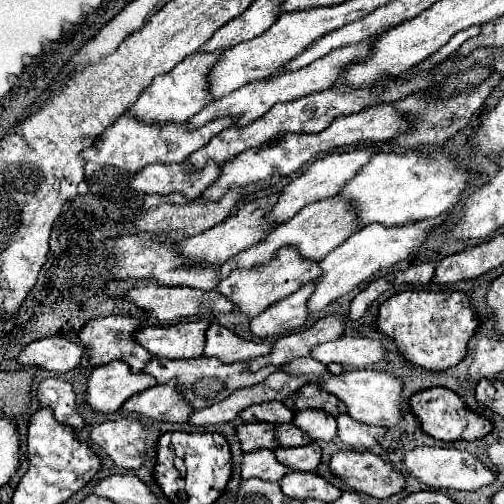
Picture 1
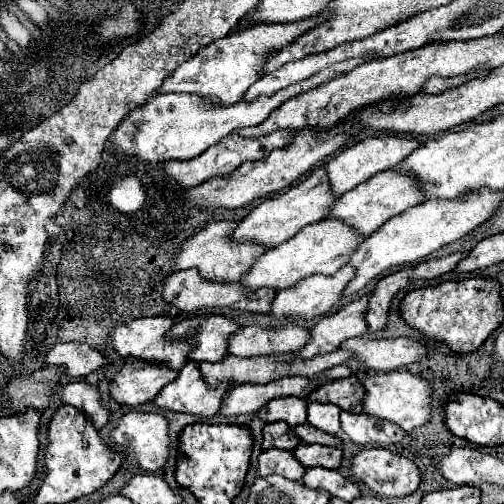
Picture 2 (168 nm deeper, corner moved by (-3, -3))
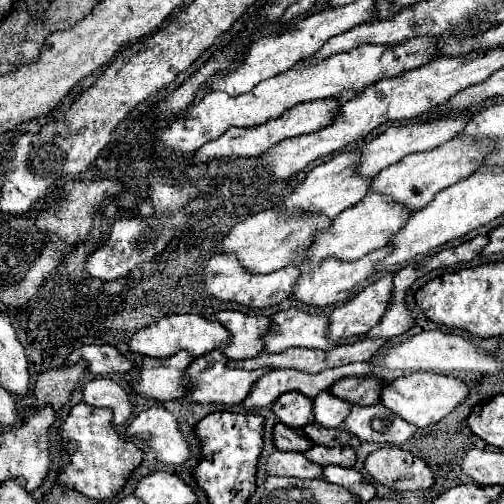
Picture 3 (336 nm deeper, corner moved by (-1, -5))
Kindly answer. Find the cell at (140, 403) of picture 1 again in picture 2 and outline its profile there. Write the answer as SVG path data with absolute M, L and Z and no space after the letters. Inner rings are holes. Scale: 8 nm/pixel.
M189 360L181 368L179 376L159 392L153 404L187 414L217 414L229 390L229 382L219 382L217 388L209 388L199 364Z

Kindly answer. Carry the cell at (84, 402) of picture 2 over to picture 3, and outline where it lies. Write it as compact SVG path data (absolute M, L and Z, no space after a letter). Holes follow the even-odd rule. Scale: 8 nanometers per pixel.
M109 378L87 382L83 386L83 402L93 408L111 408L115 426L123 424L131 416L129 394Z

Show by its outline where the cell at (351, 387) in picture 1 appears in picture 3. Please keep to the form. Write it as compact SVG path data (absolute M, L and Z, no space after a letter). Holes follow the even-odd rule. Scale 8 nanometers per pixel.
M413 372L407 376L399 376L393 382L383 384L381 388L381 404L395 412L399 418L407 420L409 424L415 424L419 428L427 428L429 424L435 424L443 416L447 416L457 404L461 404L467 398L467 386L451 376L435 374L435 372Z

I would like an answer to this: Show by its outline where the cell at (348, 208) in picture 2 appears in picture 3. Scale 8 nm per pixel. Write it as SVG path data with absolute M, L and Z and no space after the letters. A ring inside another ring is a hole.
M453 138L433 150L407 156L399 164L385 168L371 180L369 190L375 194L391 196L395 202L399 202L413 214L413 212L421 210L427 202L431 202L433 196L439 194L441 190L445 190L447 186L453 186L459 180L471 176L481 166L483 156L487 156L489 150L491 150L491 144L487 144L483 140L463 140L463 138L455 140Z

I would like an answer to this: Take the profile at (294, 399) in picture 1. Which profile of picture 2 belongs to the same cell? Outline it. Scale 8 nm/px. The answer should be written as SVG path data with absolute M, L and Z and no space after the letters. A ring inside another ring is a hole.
M349 376L349 378L335 380L331 384L319 386L317 390L313 390L307 402L323 402L323 404L331 402L331 404L337 404L341 410L361 412L363 396L365 396L365 386L357 380L357 376Z

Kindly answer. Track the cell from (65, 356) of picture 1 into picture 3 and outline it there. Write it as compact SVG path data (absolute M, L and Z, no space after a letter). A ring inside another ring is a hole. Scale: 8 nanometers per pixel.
M83 346L75 352L71 352L65 360L65 364L77 364L83 360L87 364L87 372L91 374L121 374L129 372L133 364L117 352L113 346Z

